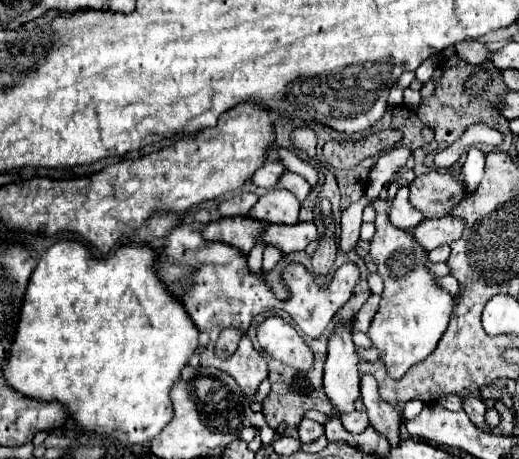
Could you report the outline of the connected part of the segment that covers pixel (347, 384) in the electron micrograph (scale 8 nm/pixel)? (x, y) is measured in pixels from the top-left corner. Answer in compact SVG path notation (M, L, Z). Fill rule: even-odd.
M339 324L329 340L325 362L325 394L331 400L337 416L353 412L355 402L361 398L361 378L357 372L359 358L351 340L351 328Z

